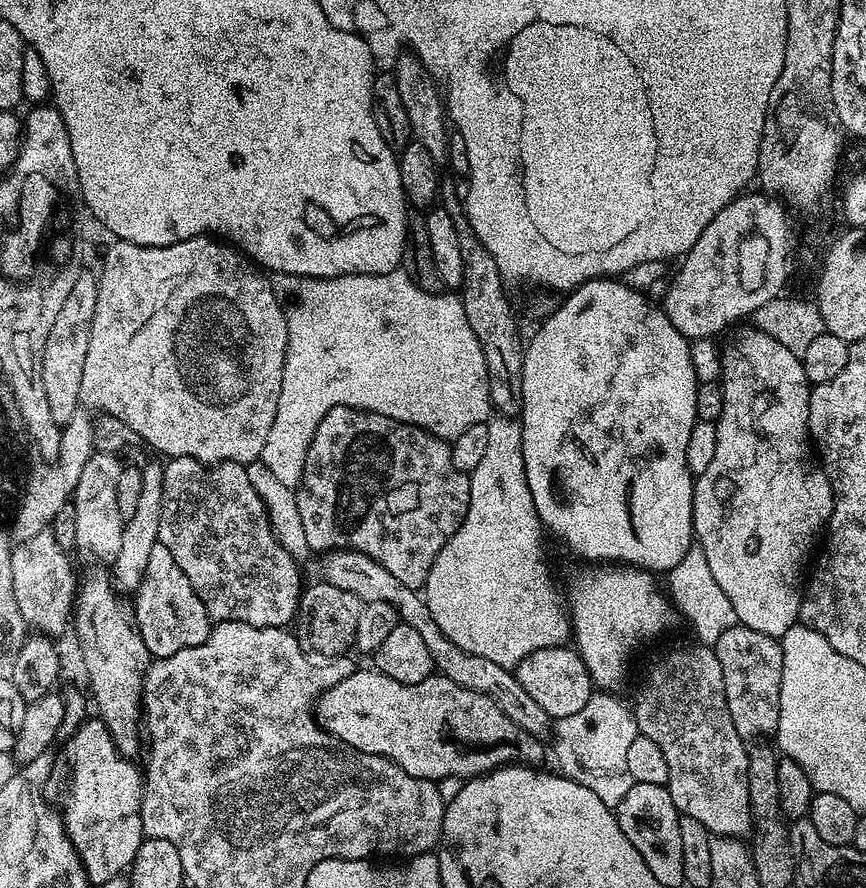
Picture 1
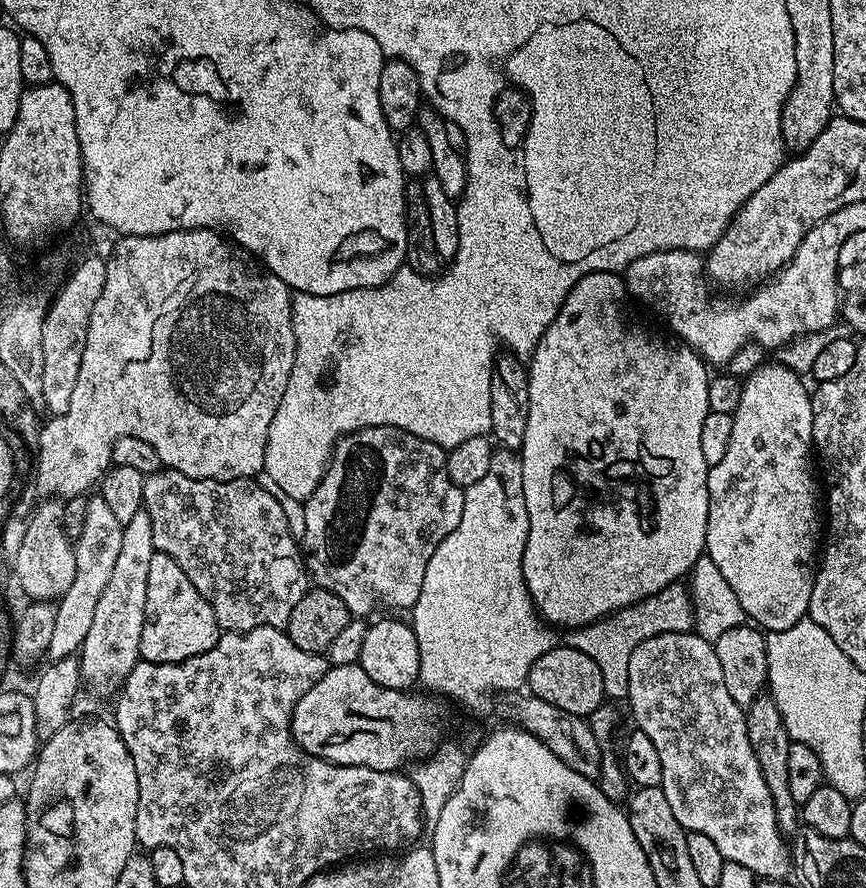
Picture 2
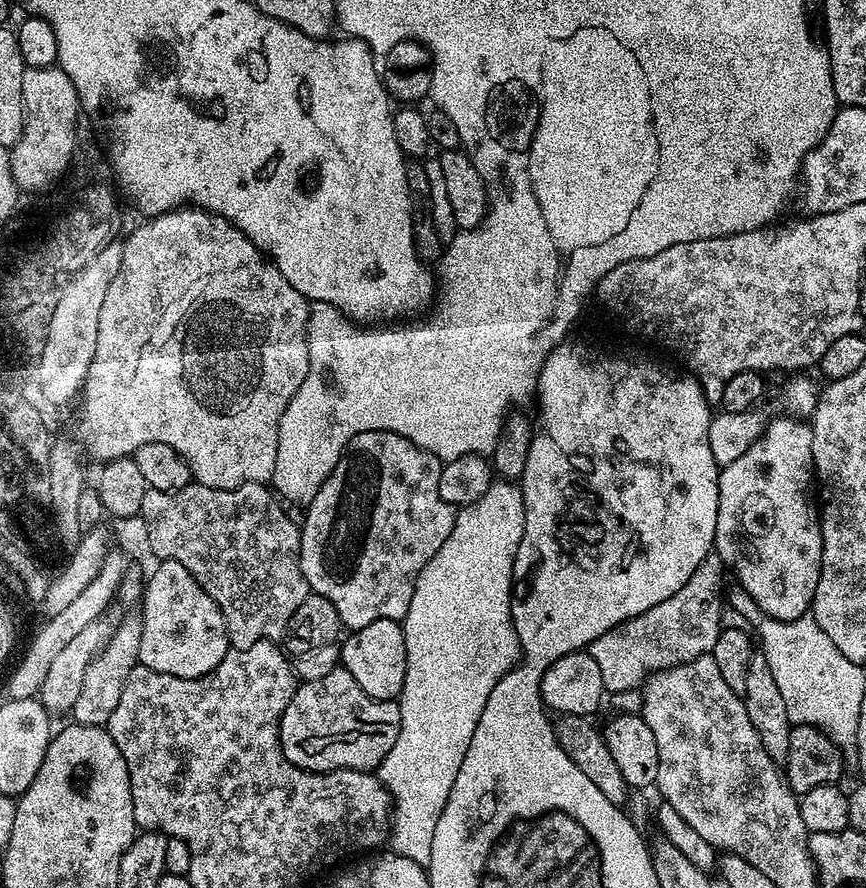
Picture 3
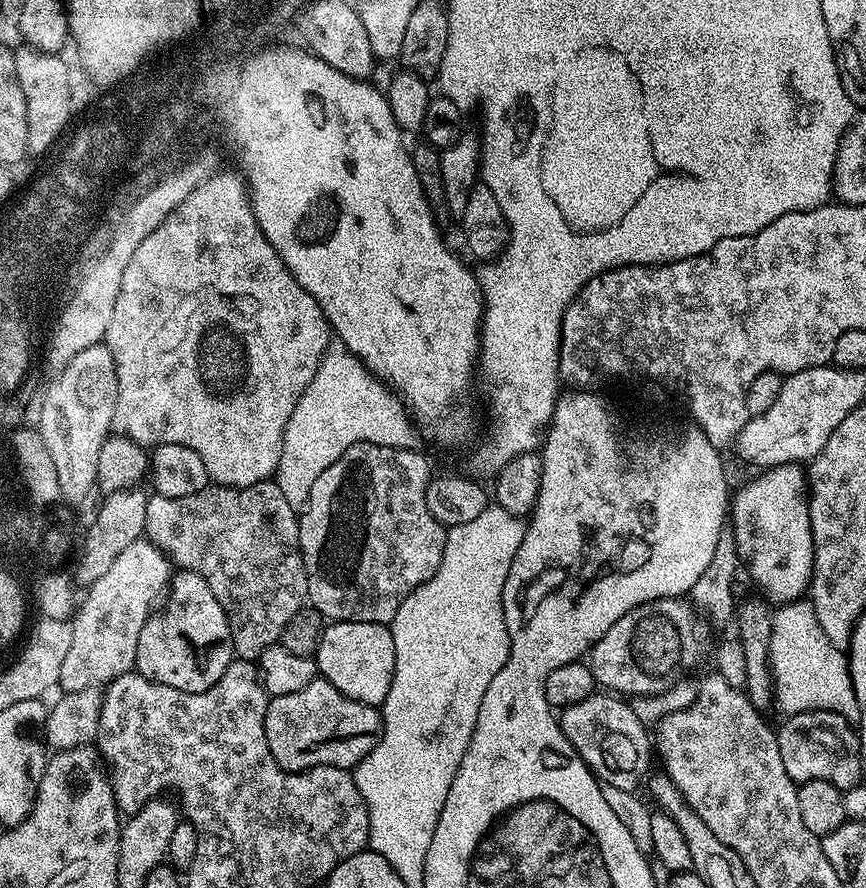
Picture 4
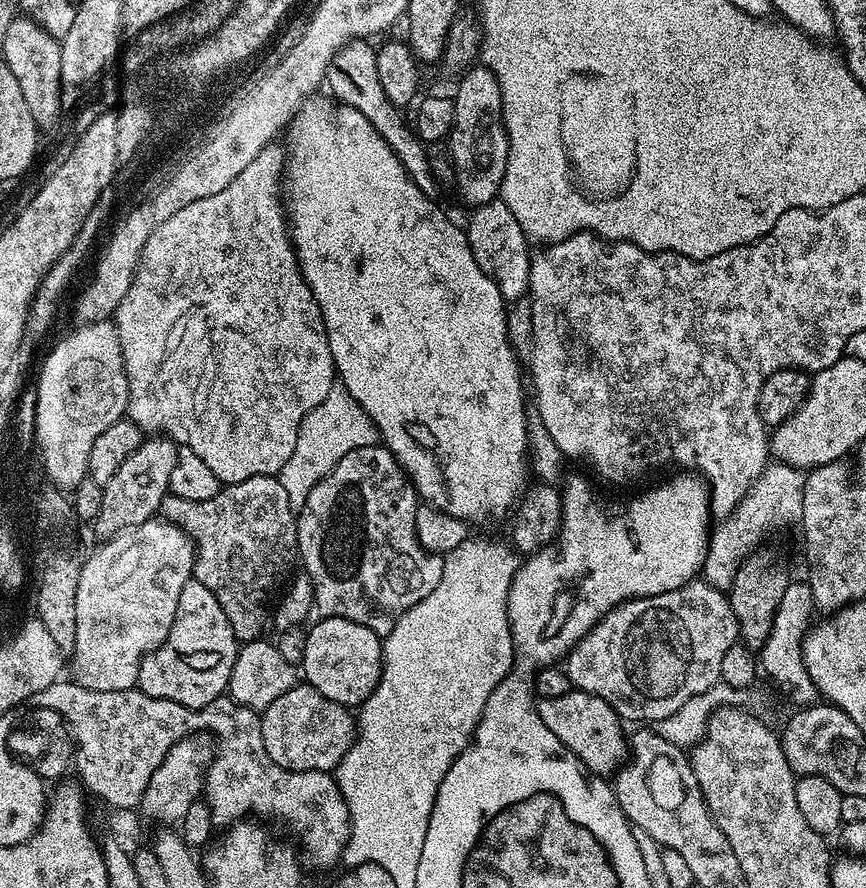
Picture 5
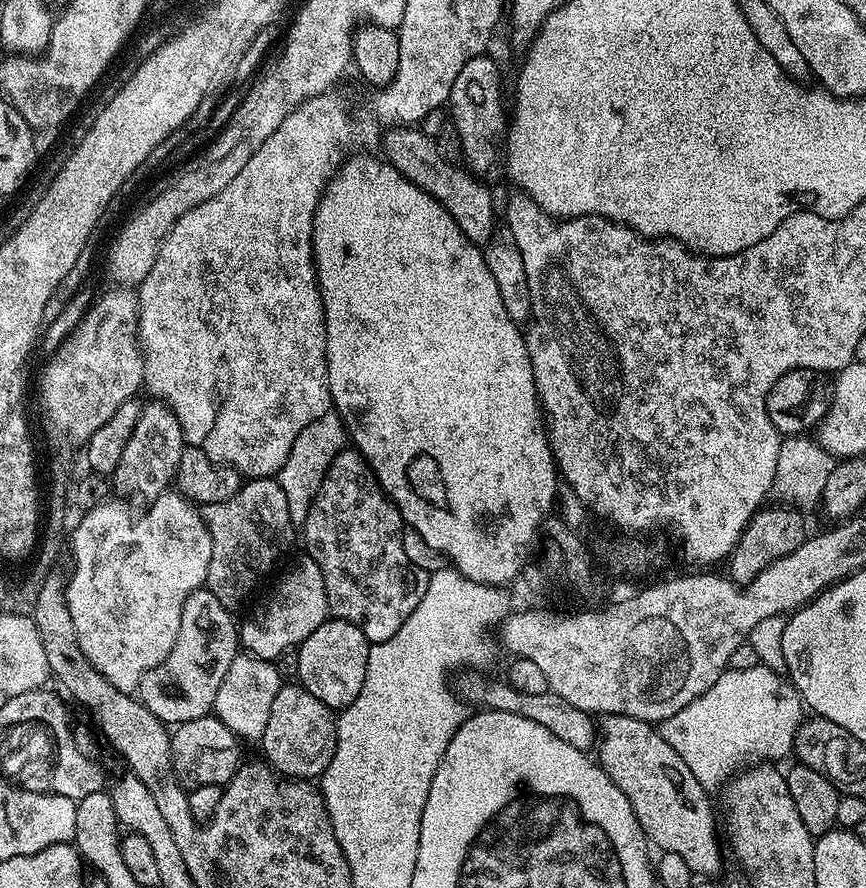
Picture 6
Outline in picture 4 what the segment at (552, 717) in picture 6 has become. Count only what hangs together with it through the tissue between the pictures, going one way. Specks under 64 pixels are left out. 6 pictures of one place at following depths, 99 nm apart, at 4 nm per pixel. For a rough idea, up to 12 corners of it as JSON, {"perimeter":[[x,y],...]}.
{"perimeter":[[616,694],[559,713],[604,784],[636,792],[654,760],[649,725]]}

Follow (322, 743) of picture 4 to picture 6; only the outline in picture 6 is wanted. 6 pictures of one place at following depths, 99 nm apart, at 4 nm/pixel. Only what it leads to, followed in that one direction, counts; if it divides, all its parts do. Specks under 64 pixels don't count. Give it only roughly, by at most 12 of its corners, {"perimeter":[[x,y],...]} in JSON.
{"perimeter":[[284,682],[258,744],[281,776],[311,781],[334,758],[336,716]]}

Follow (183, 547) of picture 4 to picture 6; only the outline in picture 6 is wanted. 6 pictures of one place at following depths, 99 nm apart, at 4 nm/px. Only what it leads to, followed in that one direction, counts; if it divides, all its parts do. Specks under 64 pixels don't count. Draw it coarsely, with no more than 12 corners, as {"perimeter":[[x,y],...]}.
{"perimeter":[[276,478],[241,483],[202,512],[208,591],[230,610],[288,548]]}

